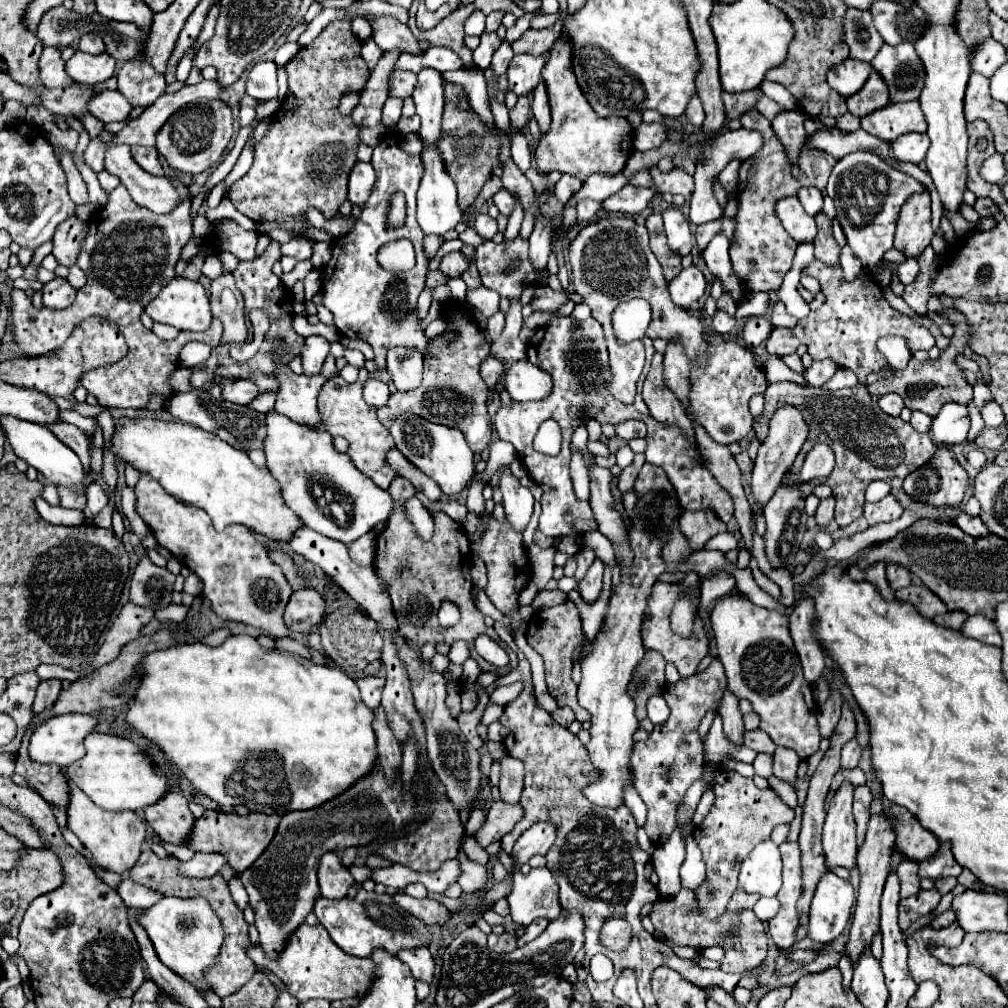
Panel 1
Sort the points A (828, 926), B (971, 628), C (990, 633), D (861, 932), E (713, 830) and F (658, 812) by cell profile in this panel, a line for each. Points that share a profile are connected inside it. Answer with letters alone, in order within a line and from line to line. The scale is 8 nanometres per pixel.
A
B C
D
E
F

